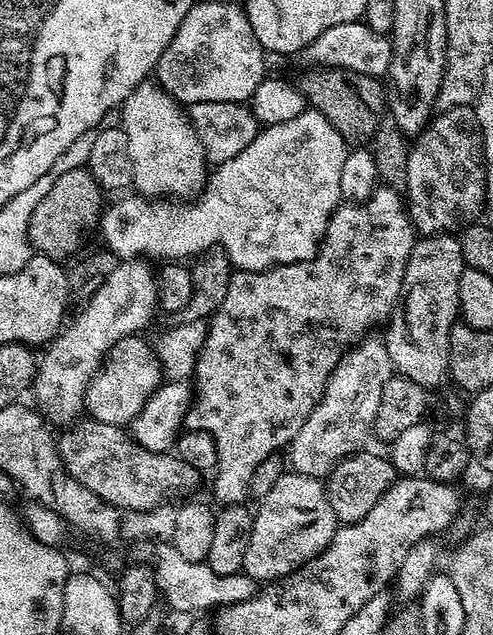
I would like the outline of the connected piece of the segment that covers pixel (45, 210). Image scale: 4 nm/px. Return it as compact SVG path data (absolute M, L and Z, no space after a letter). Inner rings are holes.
M79 168L57 175L48 196L44 196L44 200L36 206L36 212L32 212L32 220L28 224L31 247L55 260L66 260L69 254L76 253L82 242L82 233L89 226L99 225L104 213L102 197L104 191L96 184L89 169Z

